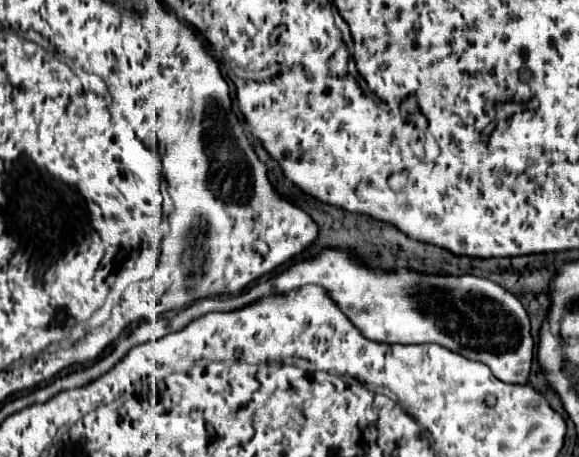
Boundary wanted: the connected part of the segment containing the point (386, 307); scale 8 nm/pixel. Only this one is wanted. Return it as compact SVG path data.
M323 250L317 258L297 262L289 270L285 270L283 274L279 274L267 282L259 282L257 286L249 288L241 296L233 296L227 300L199 300L177 314L169 312L169 316L175 316L175 330L183 330L189 322L201 318L203 314L239 310L239 308L245 308L265 296L295 292L307 284L315 284L315 286L325 288L329 298L335 304L339 304L339 310L369 340L387 342L387 344L393 344L393 342L399 342L399 344L435 342L435 344L439 344L451 352L457 352L469 360L477 360L477 362L487 364L491 368L491 372L507 384L527 384L527 380L529 380L535 342L531 336L529 316L527 316L523 304L511 292L507 292L505 288L501 288L499 284L495 284L491 280L477 278L477 276L457 276L457 278L455 276L433 276L433 274L417 274L413 270L375 272L365 266L359 266L345 250Z

